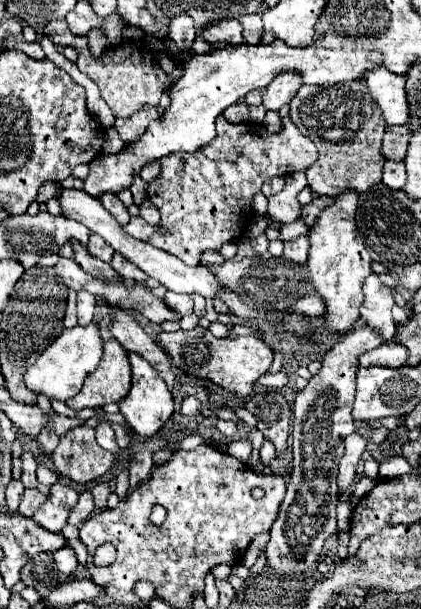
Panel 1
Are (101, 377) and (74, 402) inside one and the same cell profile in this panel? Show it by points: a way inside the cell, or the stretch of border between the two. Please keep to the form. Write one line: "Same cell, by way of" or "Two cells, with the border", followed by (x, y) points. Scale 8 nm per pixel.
Same cell, by way of (88, 389), (83, 399)

